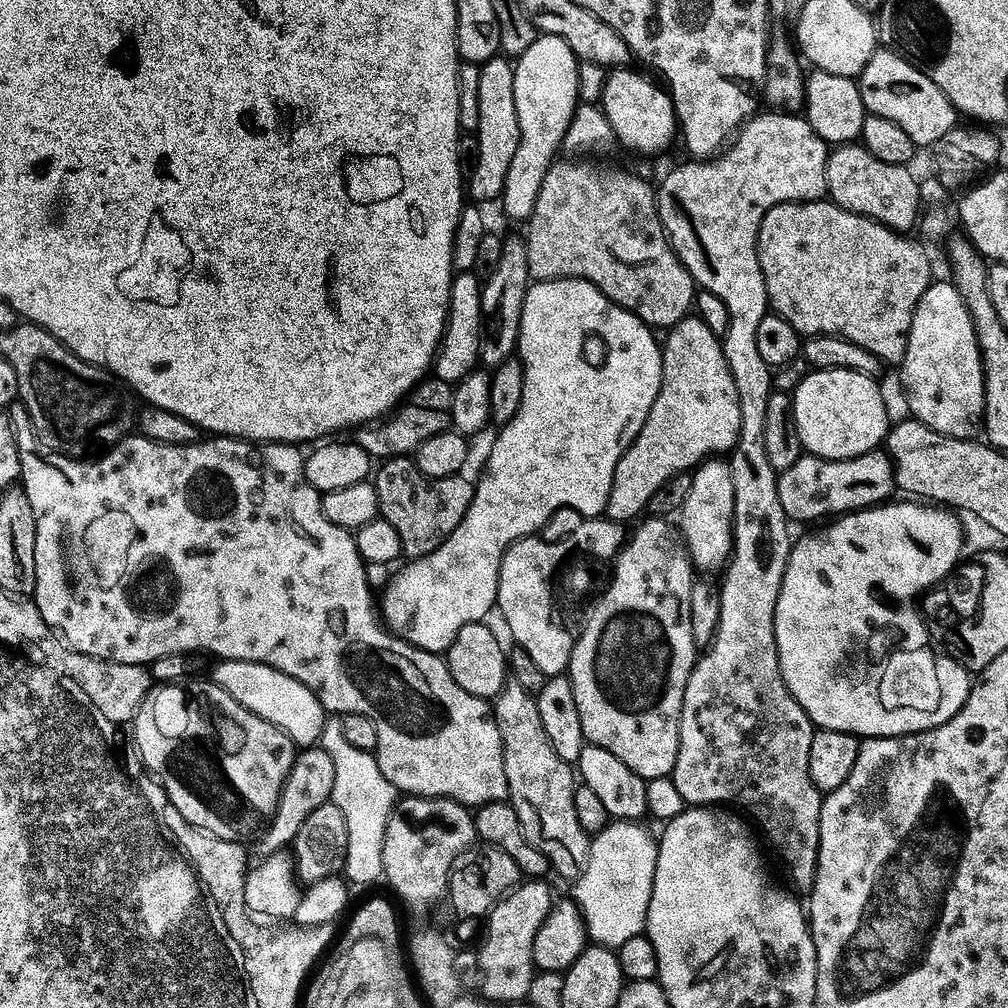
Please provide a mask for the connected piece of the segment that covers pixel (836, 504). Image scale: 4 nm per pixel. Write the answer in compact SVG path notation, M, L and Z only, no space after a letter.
M887 451L868 452L853 460L824 460L820 456L805 454L790 470L786 470L778 480L778 494L782 498L782 510L789 521L820 520L823 516L839 518L845 514L863 512L865 508L875 508L893 499L892 492L897 491L896 469Z

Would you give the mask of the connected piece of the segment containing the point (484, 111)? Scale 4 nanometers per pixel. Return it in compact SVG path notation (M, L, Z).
M507 59L489 60L480 68L478 82L478 130L474 138L478 142L478 162L470 176L470 196L477 205L485 206L491 200L501 199L507 171L518 151L522 130L518 122L518 106L514 102L515 67Z

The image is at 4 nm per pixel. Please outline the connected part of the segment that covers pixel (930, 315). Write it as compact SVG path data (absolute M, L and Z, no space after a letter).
M933 282L926 290L926 294L922 294L922 302L918 302L918 310L914 314L914 322L910 330L910 342L906 350L906 358L902 365L904 371L904 392L908 395L908 408L915 419L921 420L926 426L930 426L930 430L934 430L943 436L953 436L955 440L967 440L975 437L982 428L984 419L984 359L980 357L980 341L975 334L974 322L971 320L970 310L967 309L965 302L962 300L958 289L952 282L940 284Z

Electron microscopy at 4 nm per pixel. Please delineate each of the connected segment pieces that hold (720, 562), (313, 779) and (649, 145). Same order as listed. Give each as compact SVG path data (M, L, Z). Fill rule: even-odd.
M720 458L702 463L693 473L690 496L682 512L690 512L690 530L680 528L685 548L693 567L700 573L723 571L731 561L733 548L733 518L736 517L731 465Z
M320 746L311 747L301 751L297 755L297 760L289 778L284 786L279 808L272 817L272 828L264 838L262 846L265 855L271 855L293 845L298 833L301 832L302 825L310 817L315 817L323 805L331 801L336 780L336 766L329 756Z
M623 67L611 69L607 73L602 111L617 141L620 139L630 151L640 156L656 156L671 144L672 139L677 139L676 108L672 97L655 79L647 80L643 71L628 71L627 67Z

